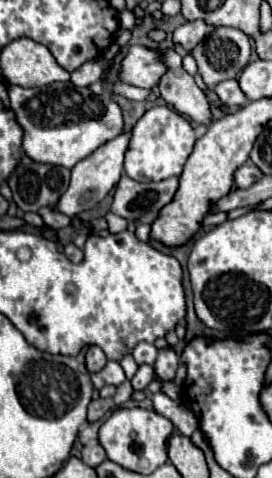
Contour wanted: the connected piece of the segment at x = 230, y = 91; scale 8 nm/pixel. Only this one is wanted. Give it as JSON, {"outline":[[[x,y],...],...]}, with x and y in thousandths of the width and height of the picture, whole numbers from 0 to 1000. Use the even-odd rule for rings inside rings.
{"outline":[[[827,167],[827,172],[805,172],[790,180],[790,197],[813,205],[813,213],[842,226],[886,226],[915,213],[915,205],[893,197],[893,188],[879,184],[879,172],[871,167]]]}

